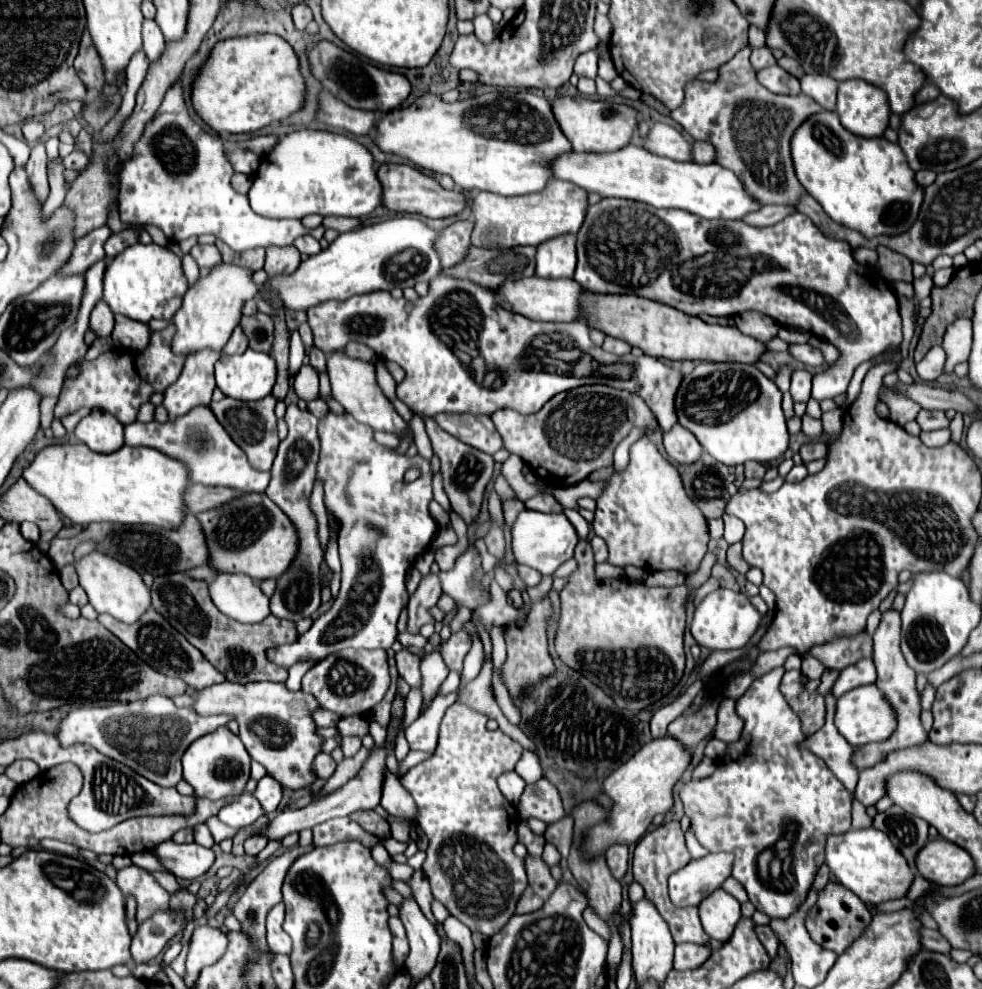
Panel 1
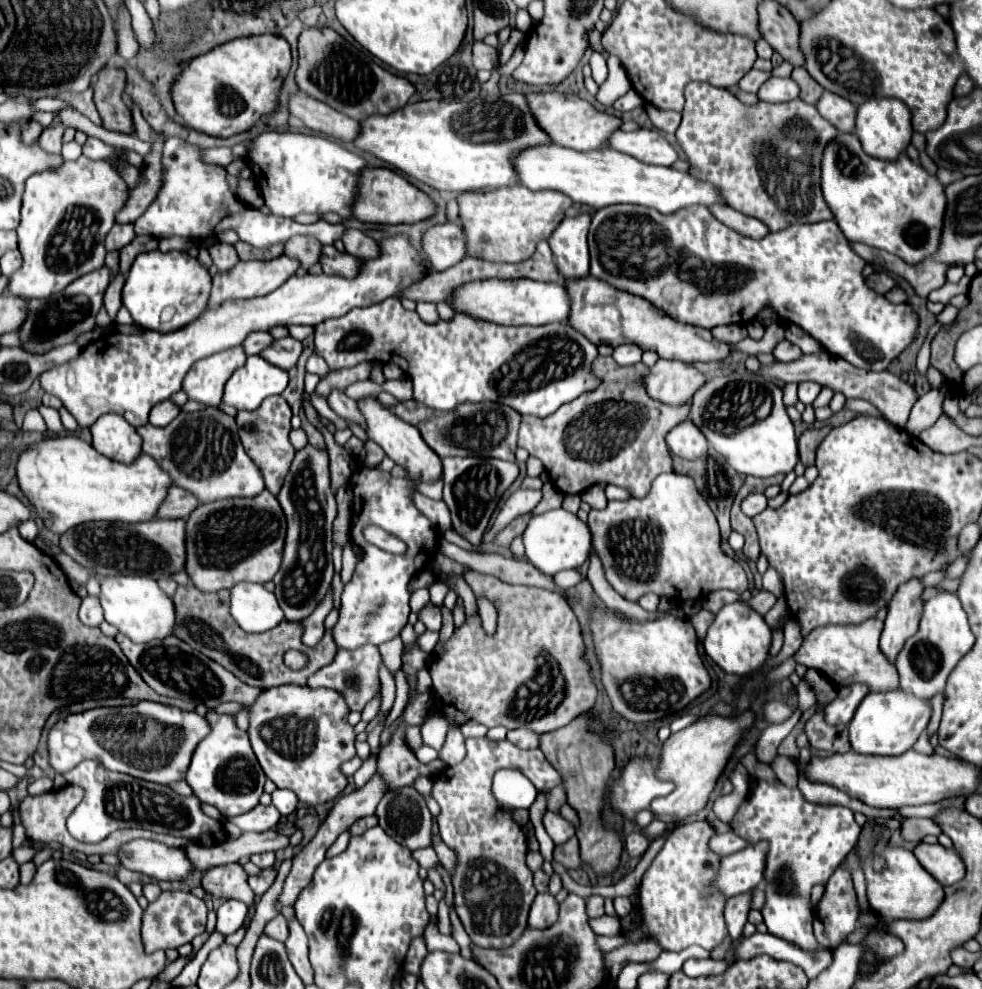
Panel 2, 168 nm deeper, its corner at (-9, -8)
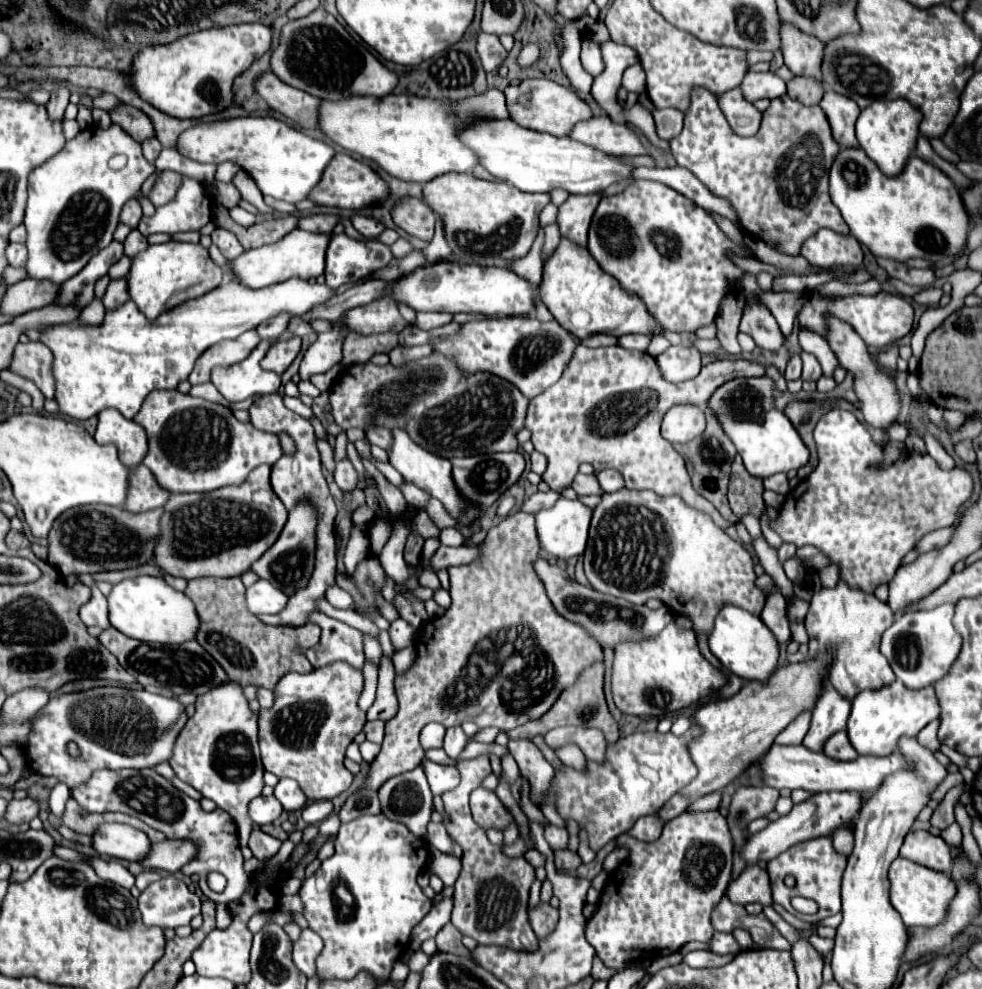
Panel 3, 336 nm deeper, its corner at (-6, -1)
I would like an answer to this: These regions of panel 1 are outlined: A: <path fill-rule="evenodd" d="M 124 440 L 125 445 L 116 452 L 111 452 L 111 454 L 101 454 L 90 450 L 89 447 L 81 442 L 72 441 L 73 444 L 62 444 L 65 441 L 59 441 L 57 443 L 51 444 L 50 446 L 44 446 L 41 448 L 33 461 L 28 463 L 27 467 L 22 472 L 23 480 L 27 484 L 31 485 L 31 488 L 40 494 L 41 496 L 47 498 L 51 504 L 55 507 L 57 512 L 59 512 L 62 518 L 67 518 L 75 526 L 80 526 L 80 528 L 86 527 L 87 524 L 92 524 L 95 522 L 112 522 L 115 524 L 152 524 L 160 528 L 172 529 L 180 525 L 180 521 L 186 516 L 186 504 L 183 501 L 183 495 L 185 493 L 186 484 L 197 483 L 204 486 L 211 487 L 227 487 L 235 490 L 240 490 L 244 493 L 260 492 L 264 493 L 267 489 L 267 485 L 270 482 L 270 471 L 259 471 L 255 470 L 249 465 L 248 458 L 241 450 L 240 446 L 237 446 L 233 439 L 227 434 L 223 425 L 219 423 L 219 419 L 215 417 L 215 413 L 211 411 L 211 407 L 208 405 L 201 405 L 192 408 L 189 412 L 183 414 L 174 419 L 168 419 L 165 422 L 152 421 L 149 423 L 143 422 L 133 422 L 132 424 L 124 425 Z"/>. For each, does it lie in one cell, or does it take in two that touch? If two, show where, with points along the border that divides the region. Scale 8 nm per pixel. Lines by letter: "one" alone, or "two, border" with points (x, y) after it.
A: two, border (125, 445), (153, 447), (168, 457), (177, 459), (185, 466), (190, 482)

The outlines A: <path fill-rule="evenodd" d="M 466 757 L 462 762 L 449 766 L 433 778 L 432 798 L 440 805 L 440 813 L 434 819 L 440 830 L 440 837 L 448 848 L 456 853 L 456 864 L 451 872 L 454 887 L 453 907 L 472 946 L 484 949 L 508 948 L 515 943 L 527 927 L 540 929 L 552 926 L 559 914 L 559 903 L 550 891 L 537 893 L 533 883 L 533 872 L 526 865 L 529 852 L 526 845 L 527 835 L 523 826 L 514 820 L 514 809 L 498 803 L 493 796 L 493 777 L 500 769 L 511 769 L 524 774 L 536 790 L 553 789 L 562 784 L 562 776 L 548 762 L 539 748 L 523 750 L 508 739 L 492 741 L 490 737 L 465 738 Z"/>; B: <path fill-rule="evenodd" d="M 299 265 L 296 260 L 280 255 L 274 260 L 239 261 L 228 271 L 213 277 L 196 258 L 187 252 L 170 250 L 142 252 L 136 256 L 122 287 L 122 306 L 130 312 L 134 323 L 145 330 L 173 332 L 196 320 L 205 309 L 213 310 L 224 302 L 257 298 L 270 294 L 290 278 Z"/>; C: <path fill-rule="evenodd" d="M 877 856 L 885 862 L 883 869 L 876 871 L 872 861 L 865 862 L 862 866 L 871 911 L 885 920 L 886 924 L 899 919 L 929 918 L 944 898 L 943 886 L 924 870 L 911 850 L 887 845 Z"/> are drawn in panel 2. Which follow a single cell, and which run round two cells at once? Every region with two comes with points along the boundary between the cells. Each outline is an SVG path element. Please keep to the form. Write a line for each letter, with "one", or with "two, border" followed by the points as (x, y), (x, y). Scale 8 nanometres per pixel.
A: two, border (537, 893), (528, 911), (527, 926)
B: two, border (212, 277), (205, 305), (206, 308)
C: one

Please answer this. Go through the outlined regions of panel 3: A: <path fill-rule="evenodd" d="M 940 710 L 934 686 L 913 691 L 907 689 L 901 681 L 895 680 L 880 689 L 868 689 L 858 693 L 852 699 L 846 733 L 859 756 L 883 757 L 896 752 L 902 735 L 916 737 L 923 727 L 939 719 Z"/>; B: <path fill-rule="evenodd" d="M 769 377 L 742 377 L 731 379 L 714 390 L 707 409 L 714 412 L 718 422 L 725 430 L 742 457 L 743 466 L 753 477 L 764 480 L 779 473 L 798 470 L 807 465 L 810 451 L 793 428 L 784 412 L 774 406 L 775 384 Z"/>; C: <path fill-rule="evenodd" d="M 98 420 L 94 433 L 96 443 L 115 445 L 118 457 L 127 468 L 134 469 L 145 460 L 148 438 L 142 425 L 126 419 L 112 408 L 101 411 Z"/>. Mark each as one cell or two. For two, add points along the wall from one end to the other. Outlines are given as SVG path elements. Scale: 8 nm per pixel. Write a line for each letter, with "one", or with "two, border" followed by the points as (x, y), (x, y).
A: one
B: one
C: one

